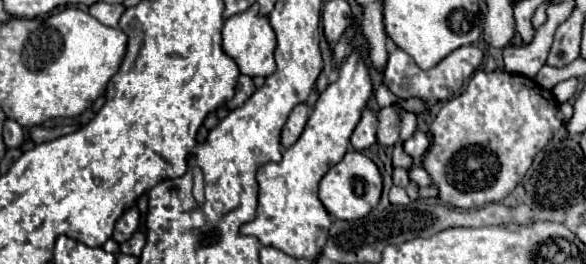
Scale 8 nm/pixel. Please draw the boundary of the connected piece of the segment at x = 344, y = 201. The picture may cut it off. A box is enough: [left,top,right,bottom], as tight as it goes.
[319,150,383,220]

